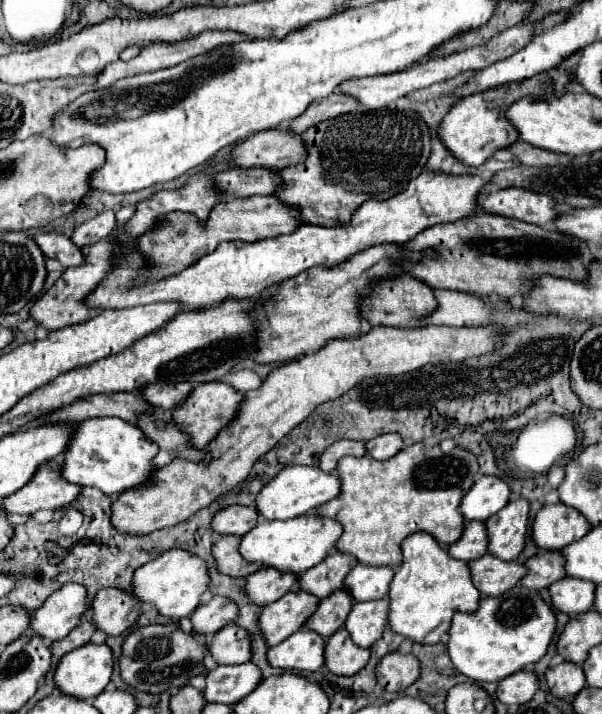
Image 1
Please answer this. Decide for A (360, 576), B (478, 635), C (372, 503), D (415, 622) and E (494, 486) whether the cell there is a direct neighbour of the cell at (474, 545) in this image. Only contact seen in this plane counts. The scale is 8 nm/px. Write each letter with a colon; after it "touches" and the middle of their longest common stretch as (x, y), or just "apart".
A: apart
B: apart
C: touches (461, 535)
D: touches (455, 557)
E: touches (475, 519)

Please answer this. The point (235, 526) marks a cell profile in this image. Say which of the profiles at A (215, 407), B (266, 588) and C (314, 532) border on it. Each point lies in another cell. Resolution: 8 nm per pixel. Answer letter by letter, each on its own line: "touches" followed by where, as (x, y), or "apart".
A: apart
B: apart
C: touches (251, 529)

